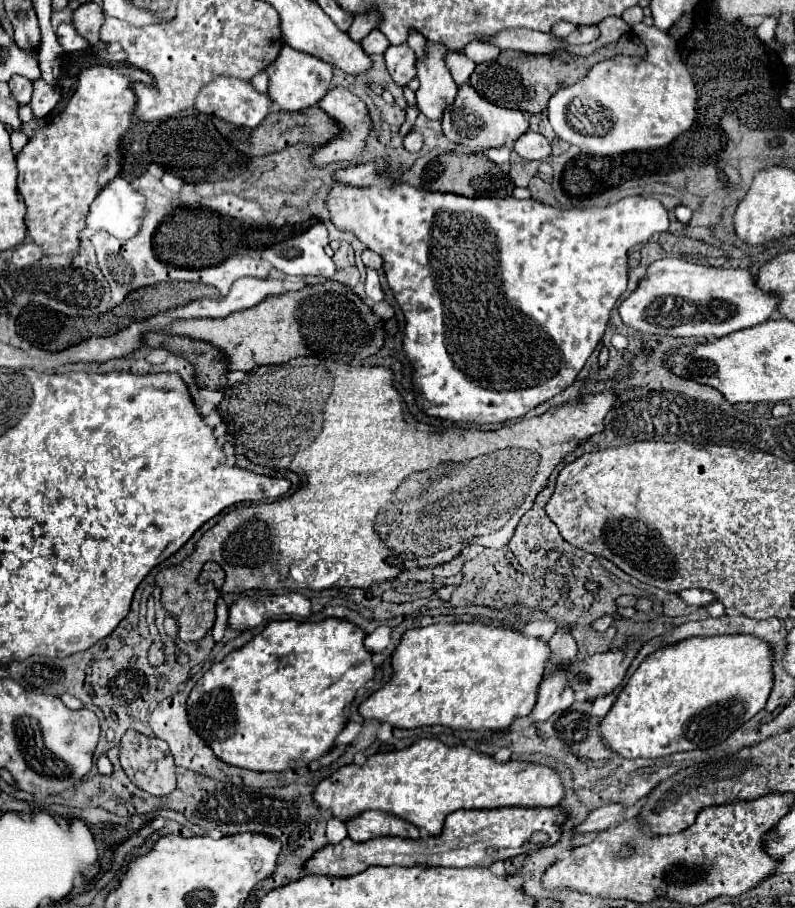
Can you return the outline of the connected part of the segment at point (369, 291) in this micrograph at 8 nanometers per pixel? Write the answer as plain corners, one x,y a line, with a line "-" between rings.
368,269
368,275
366,275
366,295
368,295
374,303
378,303
378,301
384,299
384,291
382,291
382,287
380,287
378,273
372,271
372,269

